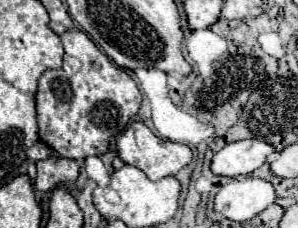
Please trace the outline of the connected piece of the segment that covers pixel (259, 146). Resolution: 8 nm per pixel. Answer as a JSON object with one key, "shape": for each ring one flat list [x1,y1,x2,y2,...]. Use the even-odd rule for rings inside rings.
{"shape":[[243,139,225,145,215,153,211,169,223,177,245,177,259,169,275,147,265,139]]}

